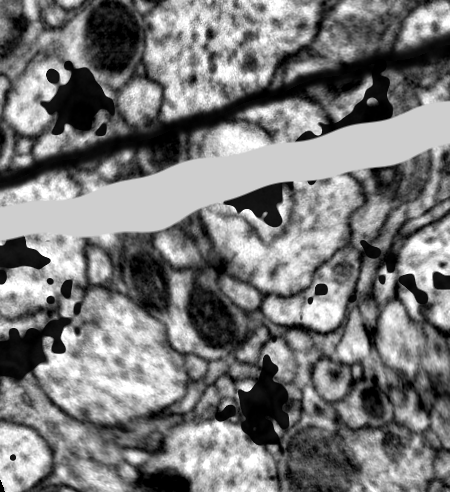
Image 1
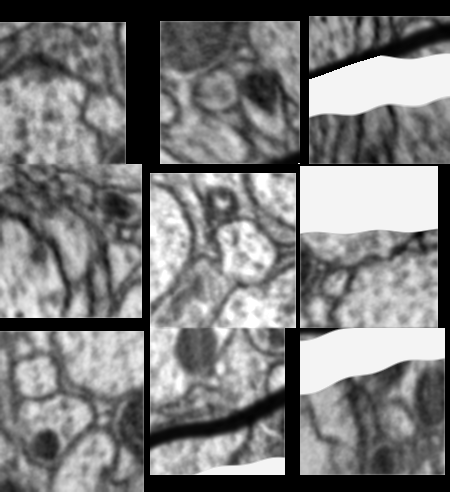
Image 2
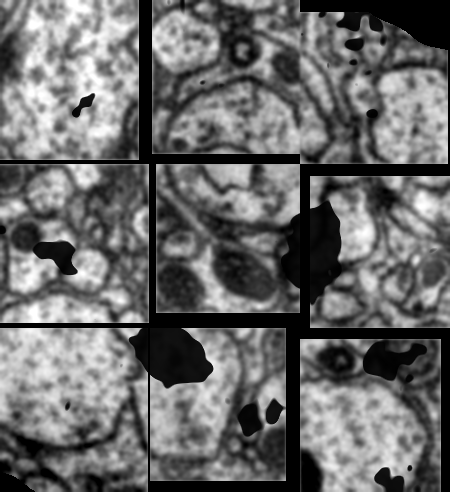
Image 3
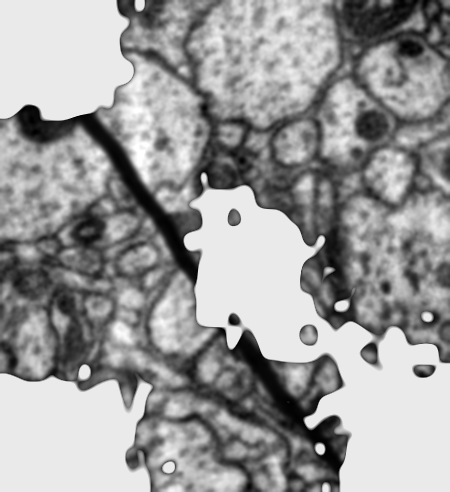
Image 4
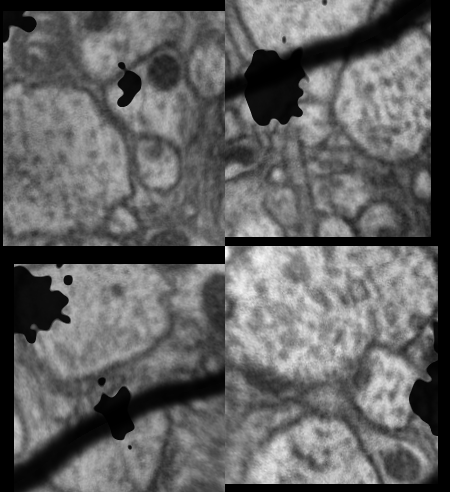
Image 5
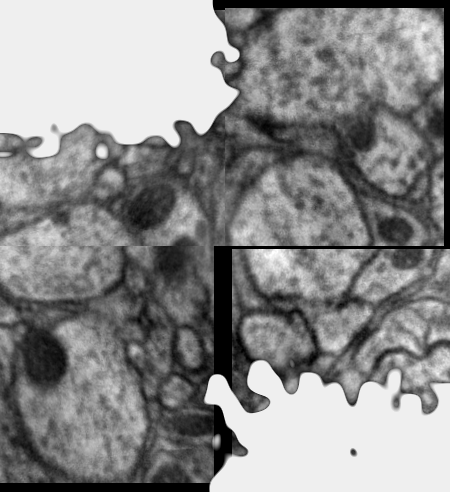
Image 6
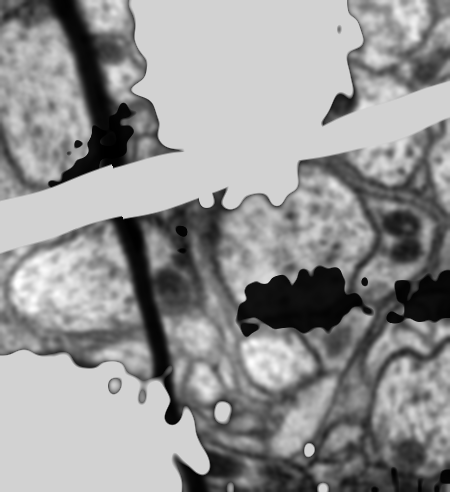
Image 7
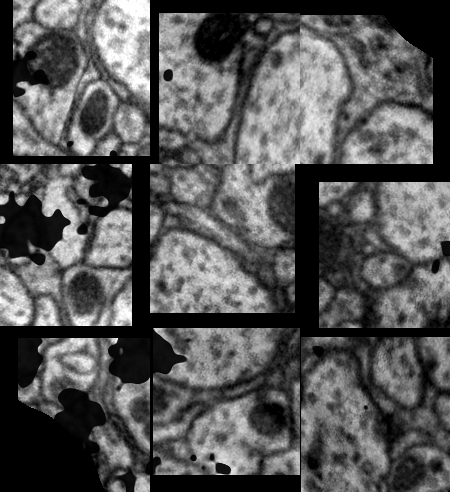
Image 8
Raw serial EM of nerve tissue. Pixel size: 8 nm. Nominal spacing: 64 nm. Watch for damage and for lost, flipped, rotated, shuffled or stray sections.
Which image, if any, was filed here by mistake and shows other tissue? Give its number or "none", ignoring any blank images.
none

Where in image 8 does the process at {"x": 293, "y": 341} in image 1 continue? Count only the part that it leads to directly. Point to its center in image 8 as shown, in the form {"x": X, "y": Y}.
{"x": 160, "y": 185}

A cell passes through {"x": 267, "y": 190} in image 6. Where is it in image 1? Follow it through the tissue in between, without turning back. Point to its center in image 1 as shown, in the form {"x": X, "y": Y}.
{"x": 316, "y": 232}

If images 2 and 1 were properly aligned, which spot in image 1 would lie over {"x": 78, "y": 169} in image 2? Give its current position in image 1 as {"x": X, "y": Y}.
{"x": 412, "y": 438}

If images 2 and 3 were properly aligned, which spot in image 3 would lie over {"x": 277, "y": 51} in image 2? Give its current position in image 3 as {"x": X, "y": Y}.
{"x": 362, "y": 399}

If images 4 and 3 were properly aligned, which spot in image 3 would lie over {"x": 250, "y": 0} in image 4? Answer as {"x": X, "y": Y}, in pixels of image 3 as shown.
{"x": 29, "y": 425}

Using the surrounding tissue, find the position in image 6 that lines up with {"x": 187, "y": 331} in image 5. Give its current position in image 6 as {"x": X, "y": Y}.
{"x": 135, "y": 282}

